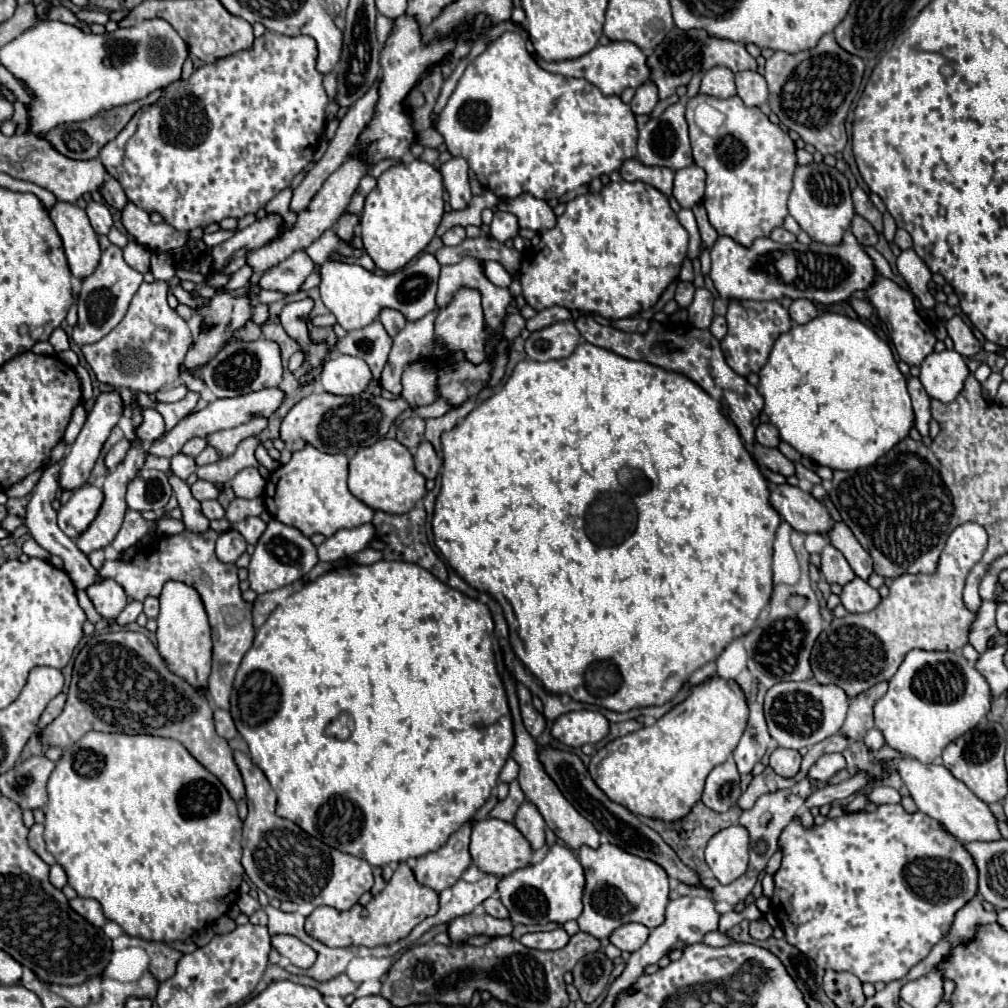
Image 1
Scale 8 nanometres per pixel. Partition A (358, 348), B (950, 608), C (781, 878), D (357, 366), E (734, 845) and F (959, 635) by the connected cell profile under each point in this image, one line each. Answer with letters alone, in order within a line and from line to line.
A
B F
C
D
E

